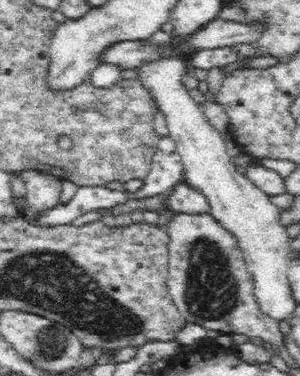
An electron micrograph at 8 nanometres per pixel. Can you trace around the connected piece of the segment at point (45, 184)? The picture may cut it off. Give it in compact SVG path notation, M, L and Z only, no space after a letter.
M23 171L19 173L19 175L22 177L26 188L26 217L31 223L38 225L38 223L34 221L36 213L43 210L43 207L53 207L59 204L60 194L63 193L63 180L59 177L52 176L51 173L39 171Z

